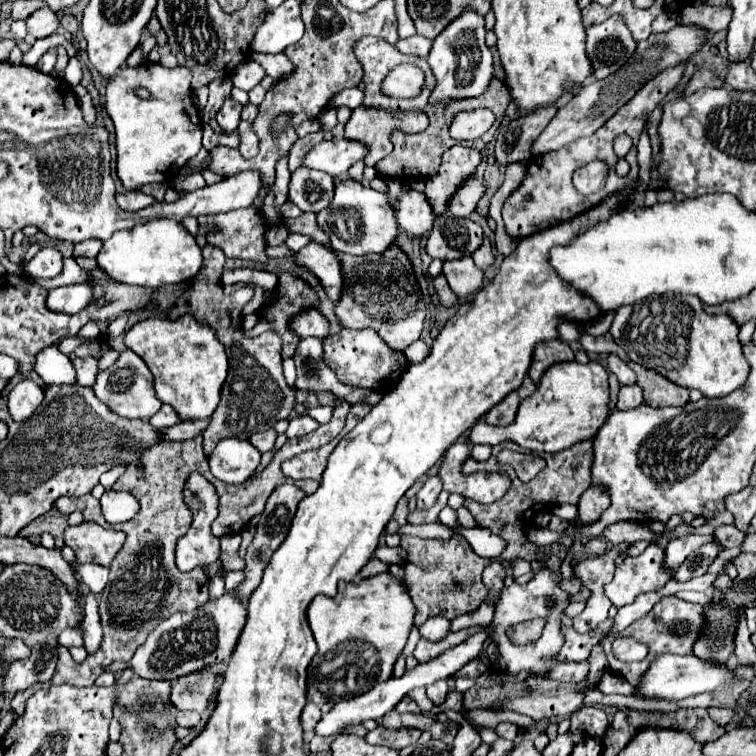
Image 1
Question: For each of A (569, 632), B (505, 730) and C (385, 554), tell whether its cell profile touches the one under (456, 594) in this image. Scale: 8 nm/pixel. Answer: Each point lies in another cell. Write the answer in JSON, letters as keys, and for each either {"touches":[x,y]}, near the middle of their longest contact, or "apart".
{"A":"apart","B":"apart","C":{"touches":[405,553]}}

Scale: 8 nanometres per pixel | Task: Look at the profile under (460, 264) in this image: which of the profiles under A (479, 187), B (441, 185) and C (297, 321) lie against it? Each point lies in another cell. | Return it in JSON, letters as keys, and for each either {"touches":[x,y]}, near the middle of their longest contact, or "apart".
{"A":"apart","B":"apart","C":"apart"}

